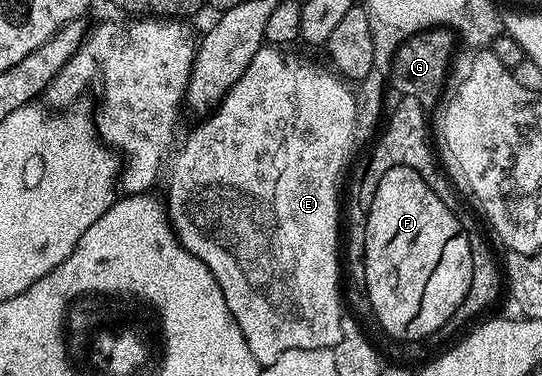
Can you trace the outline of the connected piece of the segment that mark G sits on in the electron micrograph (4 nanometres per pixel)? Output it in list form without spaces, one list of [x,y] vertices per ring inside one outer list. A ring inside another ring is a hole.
[[[438,26],[415,33],[398,46],[387,73],[385,95],[387,116],[399,115],[397,108],[400,108],[405,100],[414,99],[421,108],[421,118],[432,119],[453,56],[455,42],[457,43],[457,38],[452,29]]]

